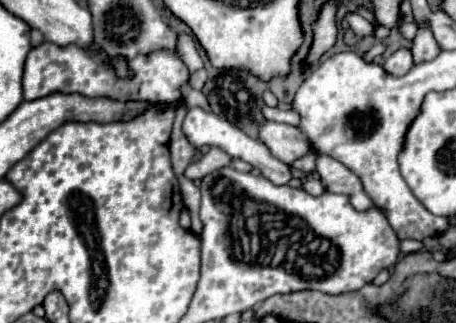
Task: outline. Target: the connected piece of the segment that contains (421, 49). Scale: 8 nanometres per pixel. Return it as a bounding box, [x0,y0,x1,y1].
[412,22,440,64]

